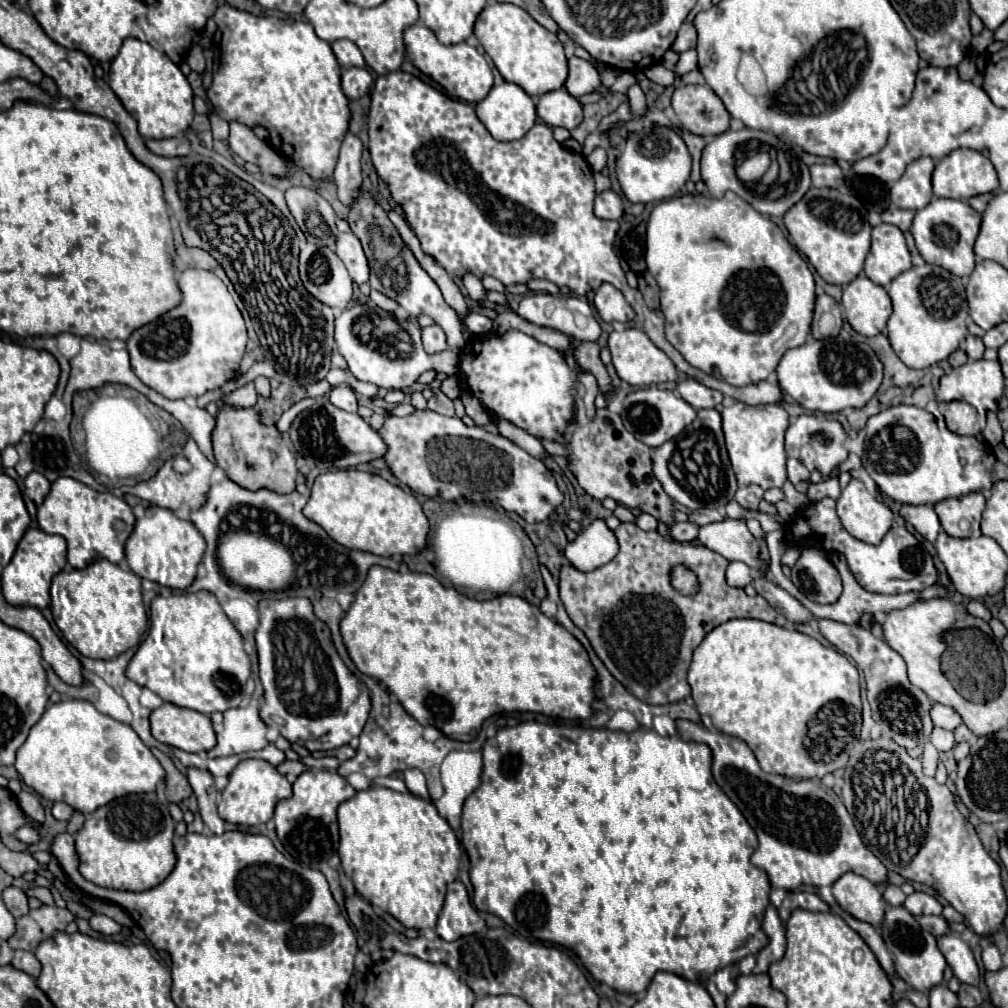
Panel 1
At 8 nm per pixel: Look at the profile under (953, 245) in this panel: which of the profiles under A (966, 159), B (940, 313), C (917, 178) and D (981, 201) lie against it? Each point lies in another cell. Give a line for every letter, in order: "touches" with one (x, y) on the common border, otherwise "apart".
A: touches (948, 197)
B: touches (945, 269)
C: touches (925, 205)
D: touches (971, 207)

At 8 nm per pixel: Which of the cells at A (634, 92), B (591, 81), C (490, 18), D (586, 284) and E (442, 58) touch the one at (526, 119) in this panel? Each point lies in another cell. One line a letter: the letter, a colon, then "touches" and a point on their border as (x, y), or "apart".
A: apart
B: apart
C: touches (521, 88)
D: touches (491, 133)
E: touches (485, 95)

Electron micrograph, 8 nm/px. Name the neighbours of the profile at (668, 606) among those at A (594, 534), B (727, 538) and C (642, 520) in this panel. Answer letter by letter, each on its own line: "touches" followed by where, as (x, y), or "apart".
A: touches (602, 564)
B: touches (713, 550)
C: touches (643, 529)

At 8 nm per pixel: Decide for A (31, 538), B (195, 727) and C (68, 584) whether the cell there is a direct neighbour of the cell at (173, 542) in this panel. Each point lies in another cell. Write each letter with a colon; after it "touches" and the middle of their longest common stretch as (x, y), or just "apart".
A: apart
B: apart
C: touches (134, 572)

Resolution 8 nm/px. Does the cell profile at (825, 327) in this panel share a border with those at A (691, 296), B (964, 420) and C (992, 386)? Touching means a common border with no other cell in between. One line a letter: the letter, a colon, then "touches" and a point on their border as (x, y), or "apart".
A: touches (812, 316)
B: apart
C: apart

